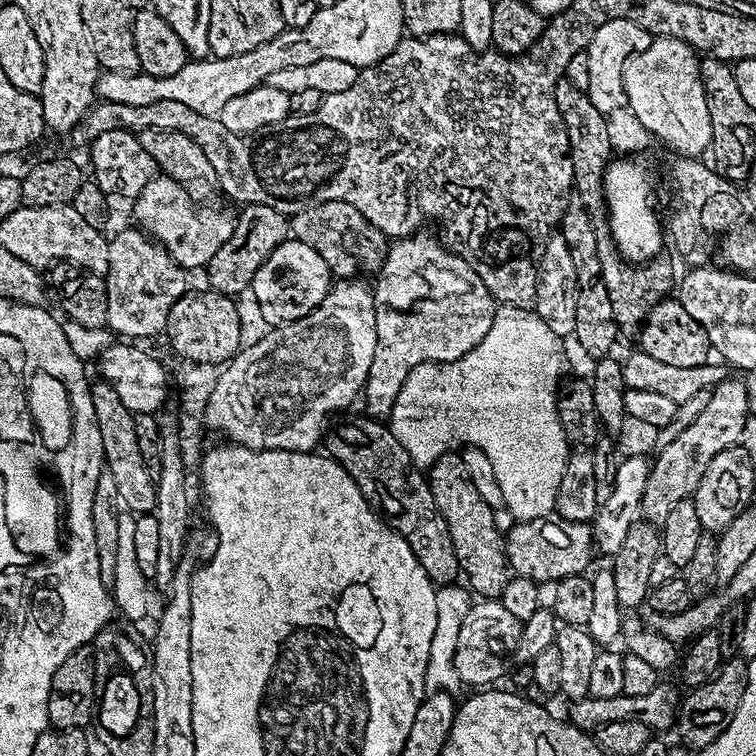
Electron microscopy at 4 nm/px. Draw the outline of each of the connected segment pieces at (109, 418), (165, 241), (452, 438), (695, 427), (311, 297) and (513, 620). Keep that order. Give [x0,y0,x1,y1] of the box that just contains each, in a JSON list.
[[91,378,156,514],[132,174,237,270],[390,306,570,521],[640,378,750,526],[250,238,330,326],[455,598,523,688]]

